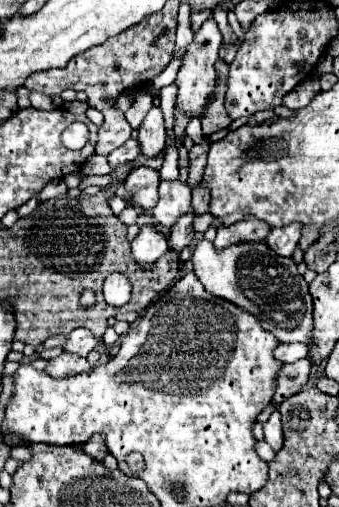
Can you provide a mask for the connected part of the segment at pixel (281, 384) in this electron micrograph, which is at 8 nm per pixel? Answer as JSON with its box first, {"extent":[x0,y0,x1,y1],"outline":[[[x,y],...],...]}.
{"extent":[272,357,310,406],"outline":[[[307,357],[294,362],[294,364],[286,364],[280,372],[278,372],[278,380],[276,380],[276,392],[272,402],[278,406],[282,404],[282,400],[286,400],[288,396],[296,394],[308,380],[310,374],[310,360]]]}

